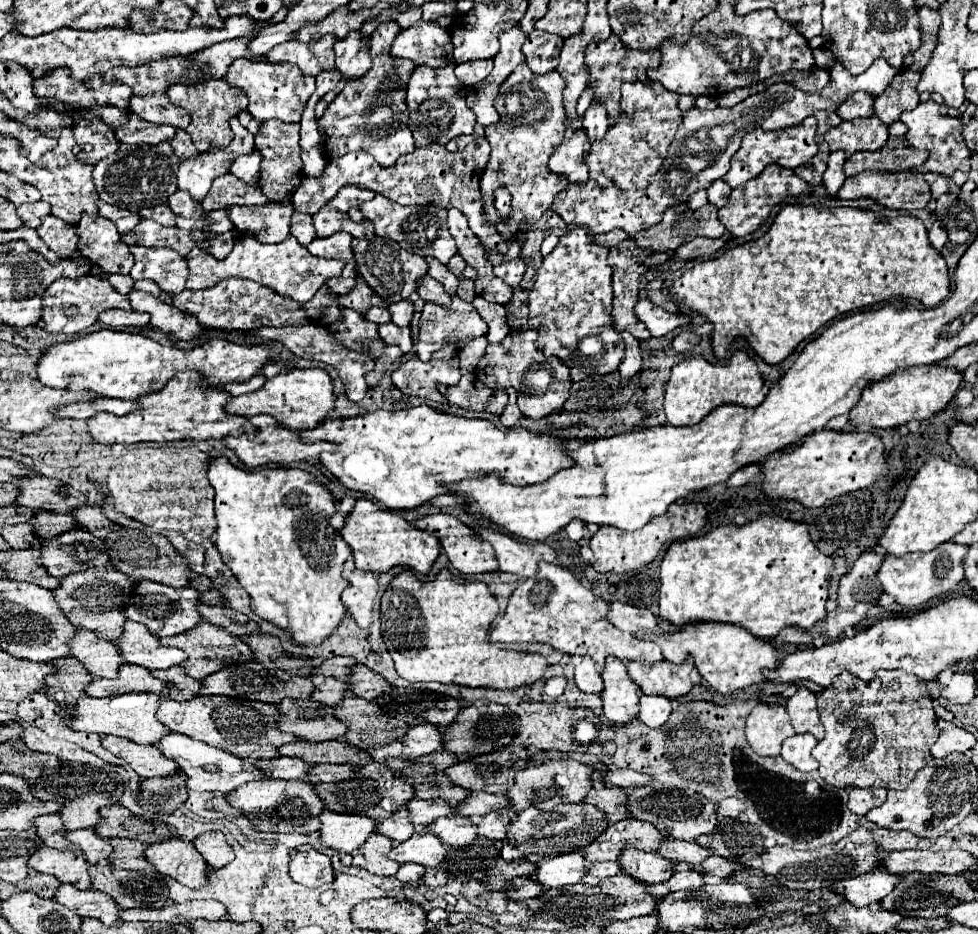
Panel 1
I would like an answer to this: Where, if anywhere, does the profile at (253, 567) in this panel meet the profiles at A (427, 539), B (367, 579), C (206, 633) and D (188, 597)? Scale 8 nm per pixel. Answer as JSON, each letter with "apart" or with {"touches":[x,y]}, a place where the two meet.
{"A":{"touches":[344,540]},"B":{"touches":[346,587]},"C":"apart","D":"apart"}

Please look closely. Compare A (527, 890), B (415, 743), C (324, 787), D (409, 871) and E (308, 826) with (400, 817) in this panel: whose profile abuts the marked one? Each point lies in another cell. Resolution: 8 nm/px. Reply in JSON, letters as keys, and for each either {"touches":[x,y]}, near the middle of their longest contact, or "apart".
{"A":"apart","B":"apart","C":{"touches":[392,813]},"D":"apart","E":"apart"}

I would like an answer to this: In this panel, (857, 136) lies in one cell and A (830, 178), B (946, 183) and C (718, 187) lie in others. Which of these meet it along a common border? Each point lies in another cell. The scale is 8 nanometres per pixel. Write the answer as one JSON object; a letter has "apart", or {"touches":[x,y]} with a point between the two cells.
{"A":{"touches":[841,151]},"B":"apart","C":"apart"}

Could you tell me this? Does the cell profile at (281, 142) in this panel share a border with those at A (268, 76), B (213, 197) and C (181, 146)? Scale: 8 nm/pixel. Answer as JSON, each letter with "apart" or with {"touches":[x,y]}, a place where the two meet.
{"A":{"touches":[280,120]},"B":{"touches":[263,192]},"C":"apart"}

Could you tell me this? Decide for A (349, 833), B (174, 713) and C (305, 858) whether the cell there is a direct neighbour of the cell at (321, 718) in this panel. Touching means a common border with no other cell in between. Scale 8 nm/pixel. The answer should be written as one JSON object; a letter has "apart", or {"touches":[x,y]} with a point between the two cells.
{"A":"apart","B":{"touches":[281,728]},"C":"apart"}

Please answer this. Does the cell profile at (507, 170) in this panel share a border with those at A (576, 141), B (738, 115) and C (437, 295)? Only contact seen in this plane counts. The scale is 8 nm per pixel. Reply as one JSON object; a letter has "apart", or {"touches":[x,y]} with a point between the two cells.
{"A":{"touches":[552,153]},"B":{"touches":[557,194]},"C":"apart"}

